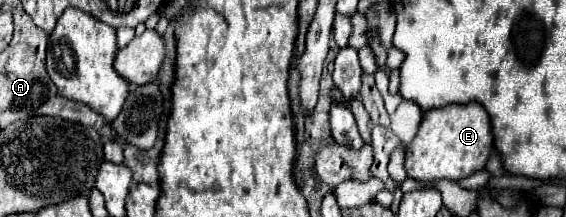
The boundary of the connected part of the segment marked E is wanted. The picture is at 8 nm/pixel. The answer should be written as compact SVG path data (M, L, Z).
M479 103L467 105L445 105L429 109L423 115L415 139L405 149L405 171L407 177L427 183L435 179L459 181L463 177L481 171L493 149L491 119Z

